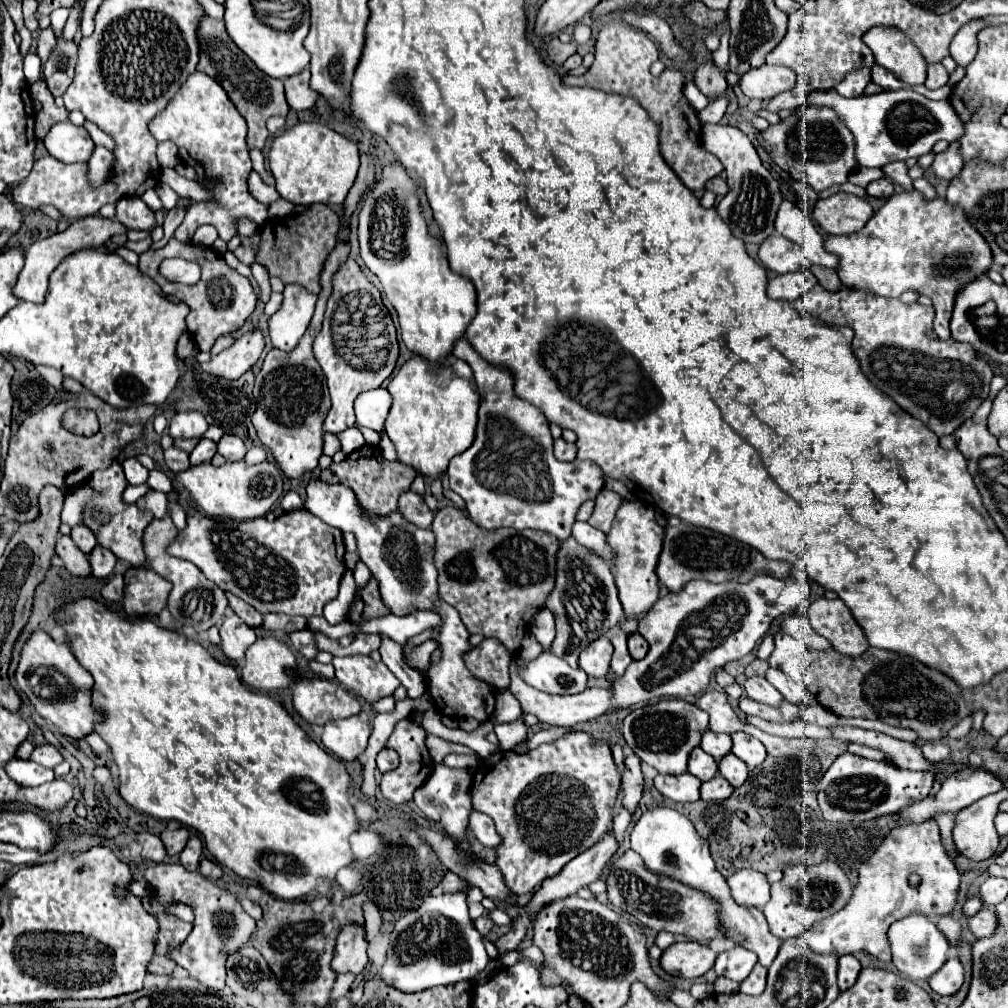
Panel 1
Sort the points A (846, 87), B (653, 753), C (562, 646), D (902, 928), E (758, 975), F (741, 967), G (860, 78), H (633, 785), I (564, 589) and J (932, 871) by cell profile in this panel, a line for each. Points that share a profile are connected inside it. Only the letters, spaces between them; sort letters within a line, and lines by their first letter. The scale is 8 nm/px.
A G
B
C I
D
E
F
H
J

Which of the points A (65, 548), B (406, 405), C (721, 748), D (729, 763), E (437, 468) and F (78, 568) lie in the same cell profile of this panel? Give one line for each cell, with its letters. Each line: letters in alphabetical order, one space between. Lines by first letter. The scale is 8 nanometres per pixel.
A F
B E
C
D

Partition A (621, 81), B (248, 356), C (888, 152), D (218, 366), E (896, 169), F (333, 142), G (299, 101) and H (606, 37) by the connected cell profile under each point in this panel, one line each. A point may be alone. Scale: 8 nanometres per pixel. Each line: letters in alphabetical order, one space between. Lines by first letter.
A H
B D
C
E
F
G

